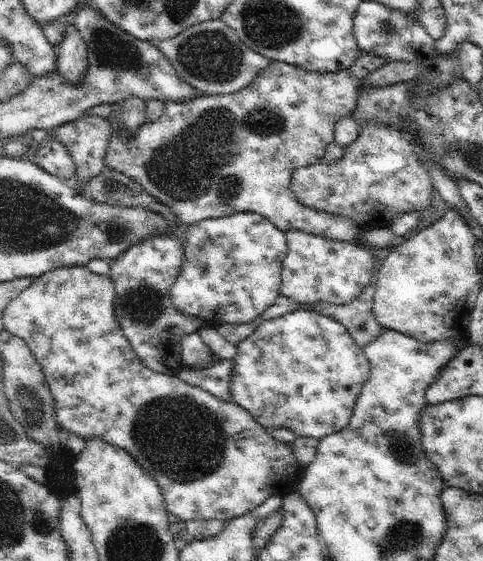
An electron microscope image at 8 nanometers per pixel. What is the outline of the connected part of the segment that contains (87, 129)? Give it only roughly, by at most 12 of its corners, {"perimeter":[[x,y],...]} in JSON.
{"perimeter":[[83,114],[49,130],[77,187],[101,174],[116,120]]}

